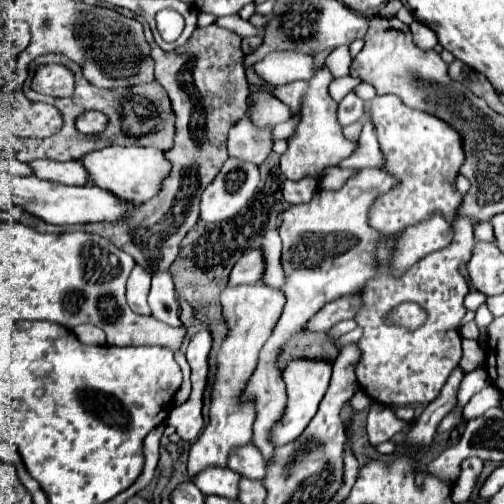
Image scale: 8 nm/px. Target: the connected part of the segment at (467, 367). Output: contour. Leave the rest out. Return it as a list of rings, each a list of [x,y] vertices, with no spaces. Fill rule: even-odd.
[[[463,339],[463,357],[461,357],[461,361],[459,361],[459,367],[461,367],[465,373],[471,373],[473,369],[477,369],[479,363],[485,363],[483,349],[481,349],[479,341]]]

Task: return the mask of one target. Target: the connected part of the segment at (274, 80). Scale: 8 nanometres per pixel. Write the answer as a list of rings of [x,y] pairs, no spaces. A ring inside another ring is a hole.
[[[279,51],[277,55],[267,55],[261,63],[257,63],[255,71],[269,85],[285,85],[299,79],[311,79],[319,67],[311,55],[297,55],[295,51]]]

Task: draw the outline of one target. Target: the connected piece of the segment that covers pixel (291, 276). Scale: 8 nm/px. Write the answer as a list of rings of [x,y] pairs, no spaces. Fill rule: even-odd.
[[[361,169],[341,189],[337,189],[337,191],[321,189],[313,195],[311,201],[301,203],[301,205],[291,205],[283,213],[281,265],[285,271],[285,285],[281,287],[281,291],[285,295],[287,303],[285,303],[281,321],[277,323],[273,335],[263,345],[263,349],[259,353],[259,365],[257,365],[253,377],[249,379],[247,387],[245,387],[245,397],[253,397],[255,409],[257,409],[257,419],[253,425],[253,445],[259,447],[259,451],[265,455],[265,459],[269,459],[273,453],[273,445],[269,443],[269,427],[273,427],[273,423],[277,423],[277,419],[281,419],[281,411],[285,409],[285,381],[281,379],[283,369],[279,367],[279,357],[281,357],[285,345],[291,341],[291,337],[305,327],[305,323],[309,321],[311,315],[315,315],[325,303],[329,303],[333,299],[357,293],[359,287],[369,277],[373,277],[377,273],[377,269],[375,269],[375,243],[377,243],[377,239],[381,239],[381,235],[367,225],[367,209],[371,207],[373,199],[377,195],[381,195],[383,191],[387,191],[391,185],[393,185],[393,177],[383,173],[381,169]]]

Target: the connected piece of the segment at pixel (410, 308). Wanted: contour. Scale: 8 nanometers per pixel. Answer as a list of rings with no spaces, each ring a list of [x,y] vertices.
[[[412,302],[400,304],[386,316],[387,323],[400,325],[410,330],[421,327],[426,319],[426,312],[418,304]]]

